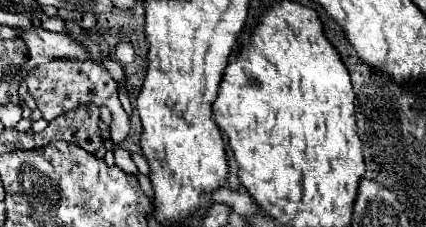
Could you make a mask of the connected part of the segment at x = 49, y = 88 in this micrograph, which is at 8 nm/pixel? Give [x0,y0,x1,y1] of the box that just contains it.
[26,60,130,144]

